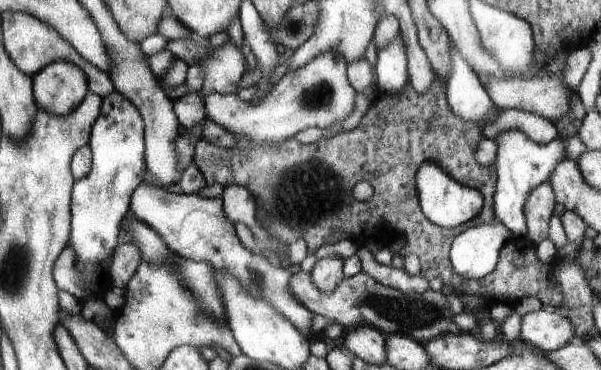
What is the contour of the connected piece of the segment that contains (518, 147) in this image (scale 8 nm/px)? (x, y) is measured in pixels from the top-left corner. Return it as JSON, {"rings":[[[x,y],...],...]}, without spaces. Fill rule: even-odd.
{"rings":[[[516,128],[504,130],[495,140],[498,142],[498,152],[494,164],[497,167],[497,190],[493,198],[494,214],[497,215],[497,221],[502,222],[512,232],[513,238],[526,239],[524,203],[530,191],[546,182],[556,164],[565,158],[564,143],[563,140],[556,138],[548,144],[538,144]]]}

